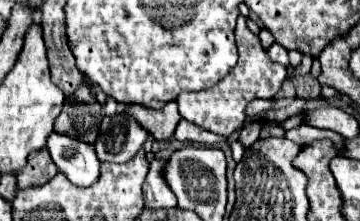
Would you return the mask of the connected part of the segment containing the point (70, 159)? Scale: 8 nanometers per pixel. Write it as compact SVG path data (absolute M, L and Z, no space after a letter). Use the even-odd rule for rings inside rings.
M52 132L46 148L48 148L54 164L58 166L58 170L74 186L86 188L98 180L100 160L94 152L94 146L90 146L82 140L74 140L74 138Z

